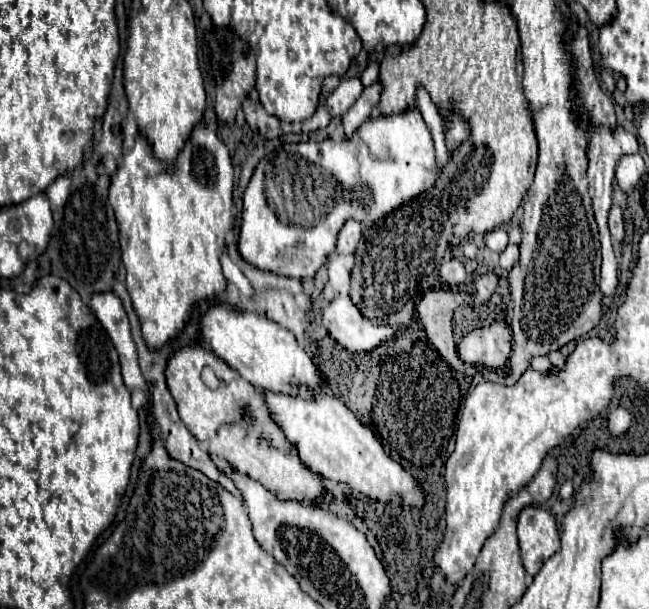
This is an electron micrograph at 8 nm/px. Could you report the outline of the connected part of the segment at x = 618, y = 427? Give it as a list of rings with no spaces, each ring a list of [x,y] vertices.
[[[618,408],[618,410],[612,410],[608,414],[608,428],[610,428],[610,434],[617,437],[624,434],[630,427],[632,421],[632,415],[625,408]]]

